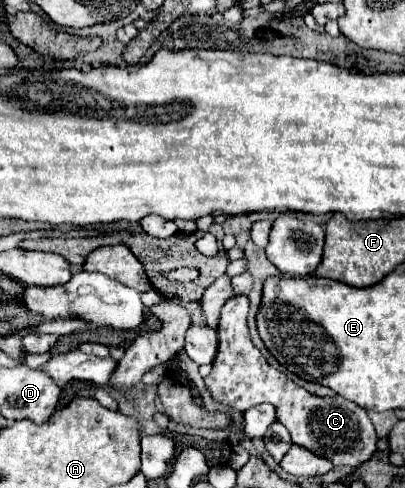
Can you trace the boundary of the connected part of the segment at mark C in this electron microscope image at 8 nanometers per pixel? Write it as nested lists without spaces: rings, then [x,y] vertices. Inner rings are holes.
[[[233,296],[221,310],[219,318],[219,348],[213,360],[213,370],[205,384],[213,398],[237,408],[249,410],[261,402],[277,406],[277,420],[289,430],[295,444],[313,450],[317,456],[329,458],[333,464],[347,464],[351,468],[367,462],[377,450],[377,434],[367,416],[367,410],[341,396],[313,396],[281,370],[269,366],[261,350],[251,342],[247,328],[249,298]]]

